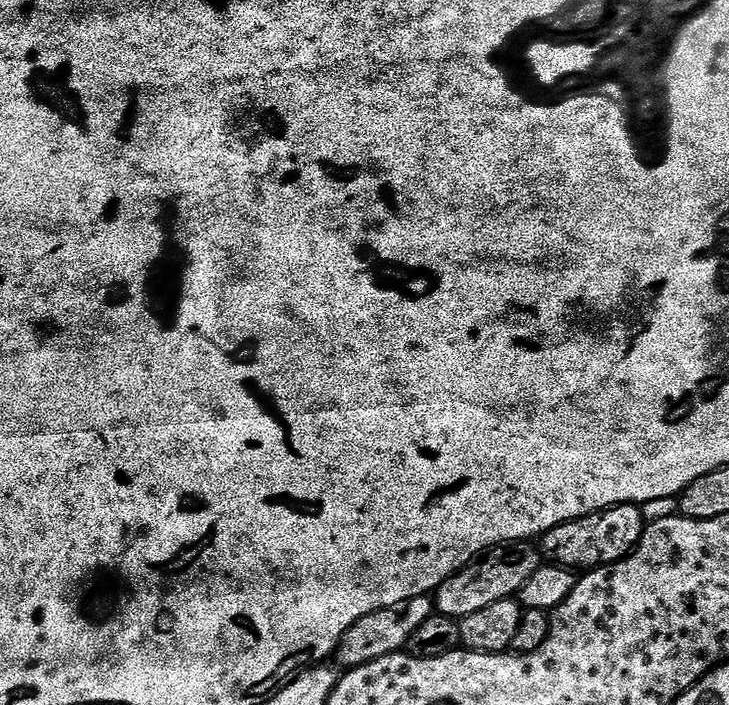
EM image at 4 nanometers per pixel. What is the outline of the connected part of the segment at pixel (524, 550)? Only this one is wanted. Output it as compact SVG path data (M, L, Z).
M514 540L510 544L499 545L481 555L475 562L452 573L450 578L446 578L434 593L434 608L439 615L450 616L459 622L465 616L478 614L478 610L486 610L486 606L494 606L494 602L502 602L515 597L526 586L530 574L538 570L542 563L542 553L535 543L527 540Z

